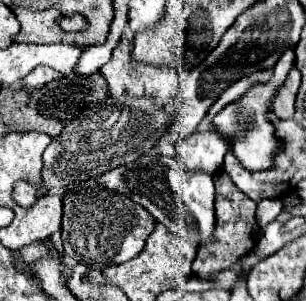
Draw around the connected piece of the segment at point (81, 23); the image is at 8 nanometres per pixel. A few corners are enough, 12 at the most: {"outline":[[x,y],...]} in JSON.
{"outline":[[65,16],[61,28],[65,32],[85,28],[83,16]]}

